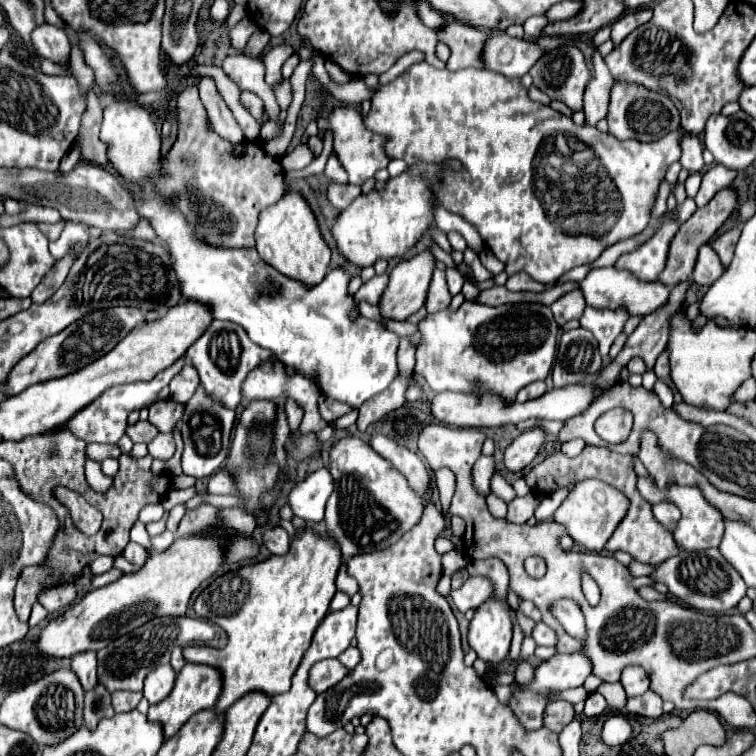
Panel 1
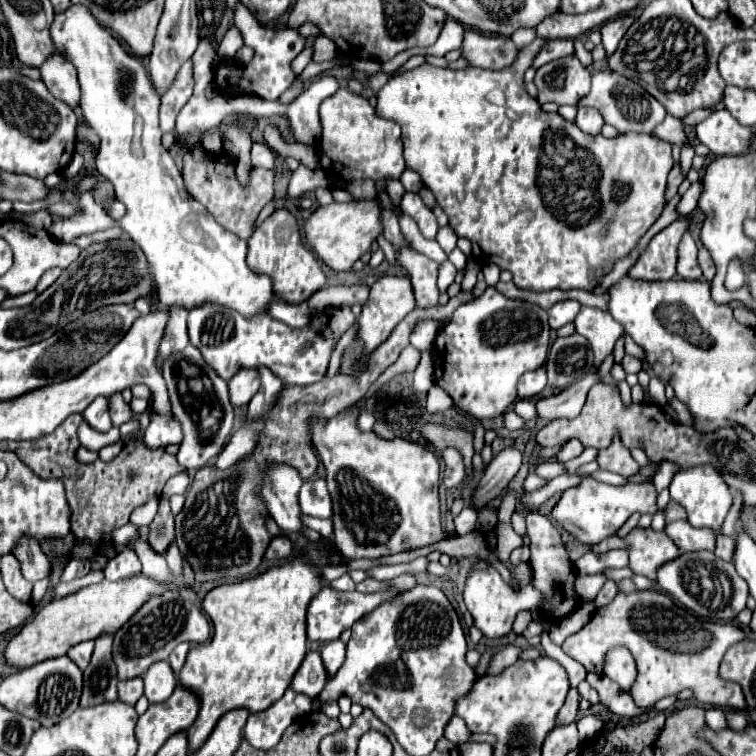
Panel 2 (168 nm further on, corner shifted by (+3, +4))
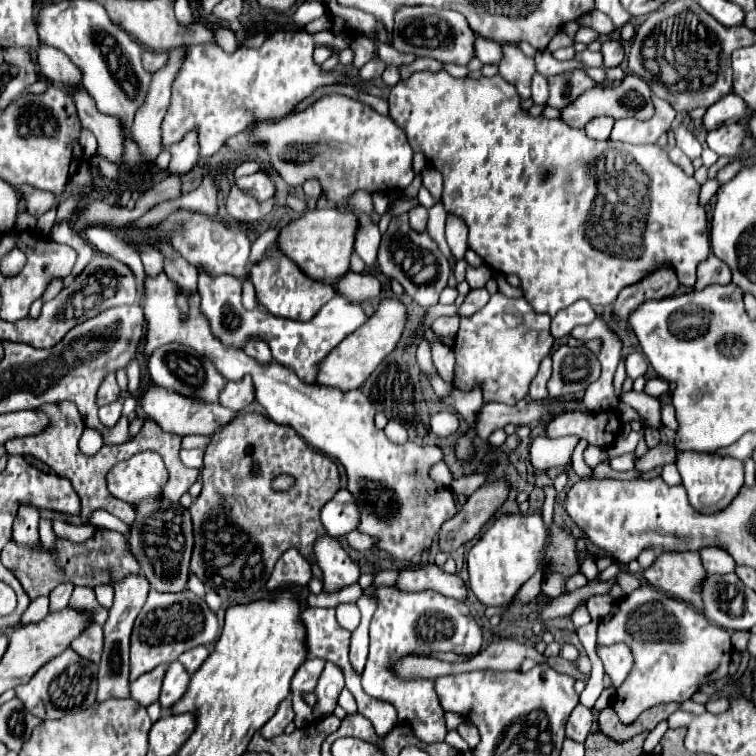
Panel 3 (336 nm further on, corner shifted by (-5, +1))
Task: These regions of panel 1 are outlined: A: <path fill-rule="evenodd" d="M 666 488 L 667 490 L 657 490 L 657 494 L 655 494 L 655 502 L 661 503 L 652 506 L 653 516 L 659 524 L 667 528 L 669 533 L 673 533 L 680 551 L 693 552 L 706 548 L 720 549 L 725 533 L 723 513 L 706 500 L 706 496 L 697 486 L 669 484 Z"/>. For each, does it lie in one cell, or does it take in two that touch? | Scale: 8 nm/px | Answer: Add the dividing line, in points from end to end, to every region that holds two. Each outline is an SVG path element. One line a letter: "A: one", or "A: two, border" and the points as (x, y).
A: two, border (661, 502), (663, 500), (670, 502), (680, 512), (680, 518), (673, 532)

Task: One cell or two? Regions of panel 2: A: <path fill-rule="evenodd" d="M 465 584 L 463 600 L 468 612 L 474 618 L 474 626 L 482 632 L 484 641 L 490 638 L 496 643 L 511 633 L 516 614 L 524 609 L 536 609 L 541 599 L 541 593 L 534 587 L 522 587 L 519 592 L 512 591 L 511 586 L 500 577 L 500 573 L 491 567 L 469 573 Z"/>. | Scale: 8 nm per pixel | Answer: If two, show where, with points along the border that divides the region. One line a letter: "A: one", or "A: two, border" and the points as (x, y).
A: one

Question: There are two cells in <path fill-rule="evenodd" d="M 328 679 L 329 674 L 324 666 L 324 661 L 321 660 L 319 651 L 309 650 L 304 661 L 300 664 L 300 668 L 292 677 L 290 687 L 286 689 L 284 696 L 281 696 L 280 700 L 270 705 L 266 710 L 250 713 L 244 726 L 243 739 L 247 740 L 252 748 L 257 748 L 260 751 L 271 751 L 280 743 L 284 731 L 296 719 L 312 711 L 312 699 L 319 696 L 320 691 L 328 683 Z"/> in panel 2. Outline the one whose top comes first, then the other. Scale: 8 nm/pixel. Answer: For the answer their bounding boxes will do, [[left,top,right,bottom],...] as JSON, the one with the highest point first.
[[290,650,329,699],[243,687,312,751]]

